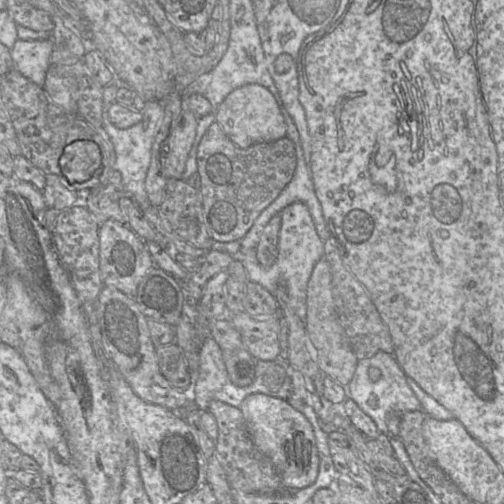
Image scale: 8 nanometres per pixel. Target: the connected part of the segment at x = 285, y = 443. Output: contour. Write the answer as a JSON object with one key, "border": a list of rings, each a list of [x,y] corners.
{"border":[[[262,393],[248,395],[239,408],[254,444],[274,464],[286,490],[311,486],[319,472],[319,453],[313,427],[305,416],[286,401]]]}

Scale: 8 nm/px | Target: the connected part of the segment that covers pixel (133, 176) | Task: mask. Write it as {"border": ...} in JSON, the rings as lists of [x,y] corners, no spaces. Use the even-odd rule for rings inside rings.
{"border":[[[110,84],[103,89],[103,128],[108,134],[116,154],[116,162],[114,169],[121,174],[125,192],[131,196],[134,201],[140,206],[141,210],[151,205],[146,189],[145,179],[151,161],[151,150],[155,137],[160,128],[164,116],[163,103],[148,101],[142,113],[142,119],[136,125],[127,128],[119,129],[110,121],[108,111],[113,103],[116,102],[116,93],[118,87],[116,84]]]}

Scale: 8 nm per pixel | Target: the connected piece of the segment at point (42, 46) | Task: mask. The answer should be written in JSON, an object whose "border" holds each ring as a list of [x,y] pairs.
{"border":[[[18,39],[10,49],[14,69],[42,87],[51,66],[52,40]]]}

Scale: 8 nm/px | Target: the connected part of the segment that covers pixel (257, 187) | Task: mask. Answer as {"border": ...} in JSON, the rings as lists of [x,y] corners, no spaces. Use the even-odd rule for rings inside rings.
{"border":[[[212,123],[197,148],[197,173],[200,176],[203,218],[210,238],[218,242],[241,241],[261,212],[283,191],[294,176],[297,157],[295,145],[288,137],[261,142],[242,149],[225,134],[219,123]]]}

